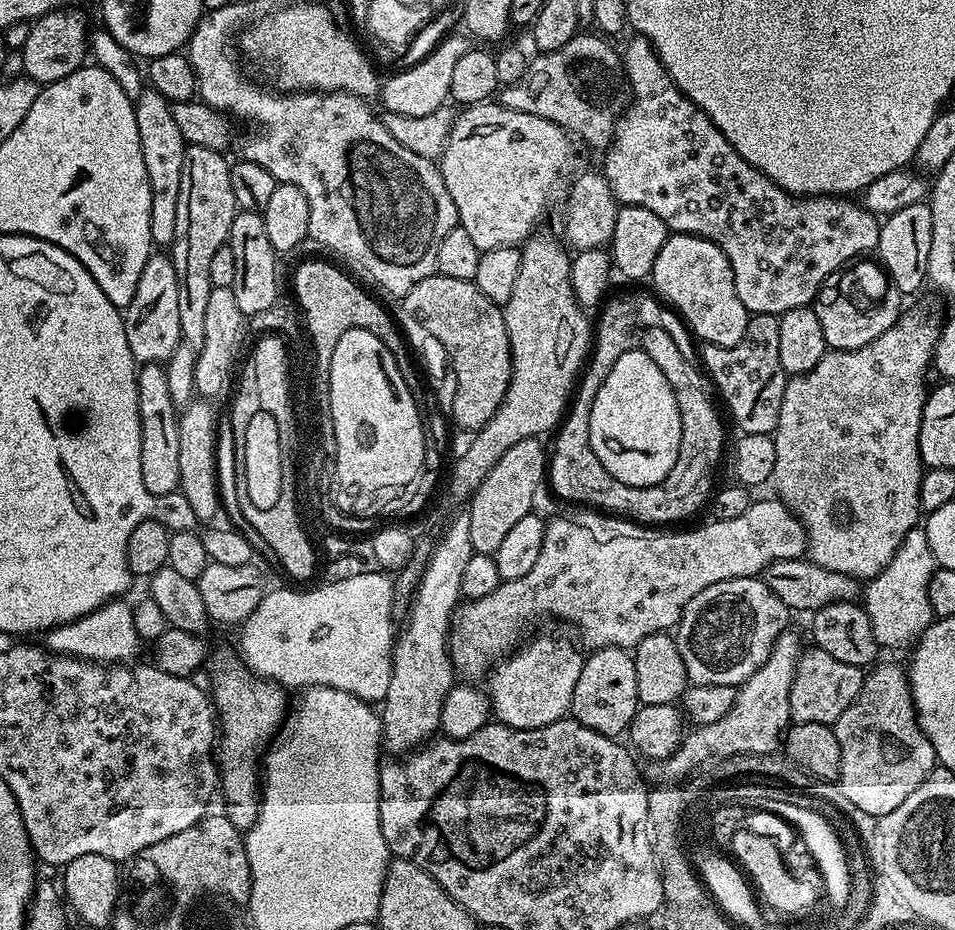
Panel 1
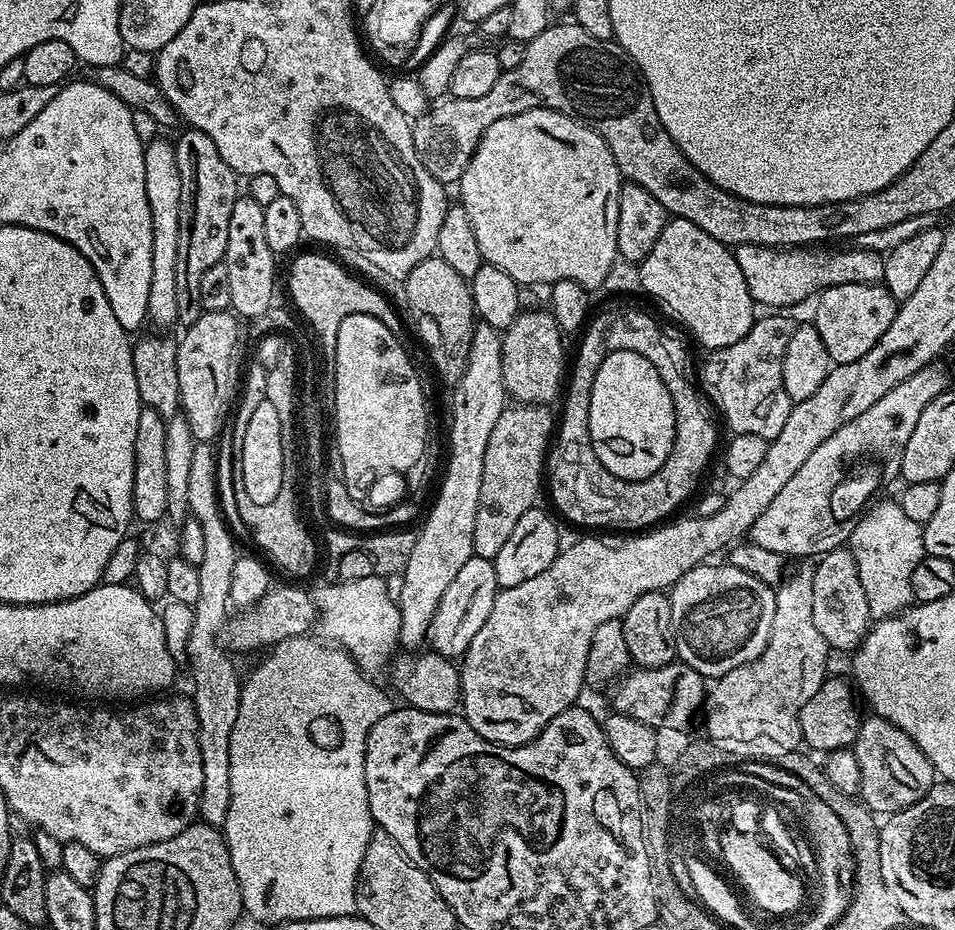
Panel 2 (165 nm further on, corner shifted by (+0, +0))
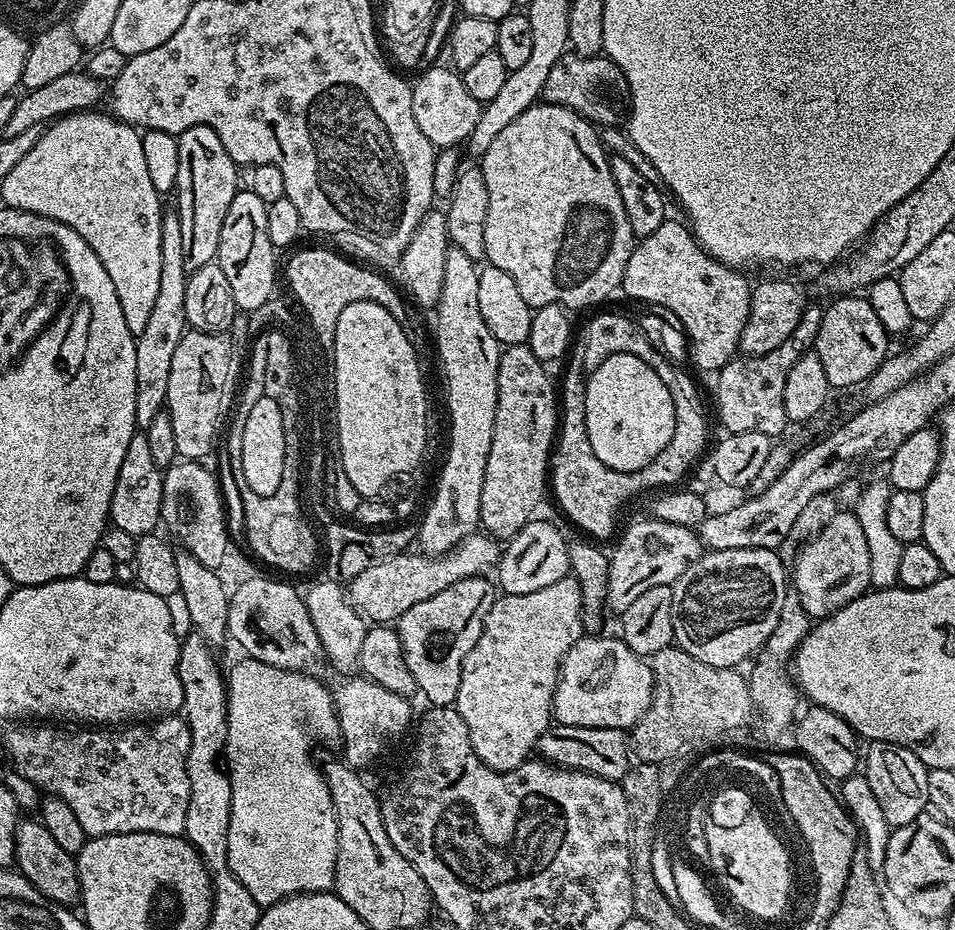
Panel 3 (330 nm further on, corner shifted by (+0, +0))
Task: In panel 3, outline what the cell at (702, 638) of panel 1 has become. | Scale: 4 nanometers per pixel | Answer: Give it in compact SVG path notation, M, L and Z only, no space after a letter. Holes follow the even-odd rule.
M770 548L705 551L672 585L675 647L686 650L686 654L698 658L698 662L706 662L706 666L736 668L743 660L751 661L763 649L774 626L778 626L778 614L790 588L786 564L780 561L780 554Z

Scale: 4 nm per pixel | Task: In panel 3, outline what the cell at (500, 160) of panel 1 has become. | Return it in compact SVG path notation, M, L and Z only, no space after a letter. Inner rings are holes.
M537 102L527 108L494 142L490 150L479 161L478 167L486 178L486 190L490 194L490 207L486 213L486 260L498 270L506 270L510 278L514 278L514 286L518 286L522 298L526 298L529 308L535 310L551 304L563 304L569 310L588 308L591 304L600 304L612 291L619 289L624 282L626 262L630 262L630 254L634 247L634 237L630 230L630 222L626 219L626 210L622 207L622 198L618 194L618 186L614 186L614 174L610 170L610 156L600 140L600 133L592 121L584 119L578 113L564 108L561 104Z

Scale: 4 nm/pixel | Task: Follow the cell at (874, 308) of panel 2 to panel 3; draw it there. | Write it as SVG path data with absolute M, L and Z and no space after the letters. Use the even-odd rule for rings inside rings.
M844 294L832 305L824 308L822 326L818 326L814 351L826 370L826 378L833 389L863 385L871 378L878 366L889 355L890 333L878 322L874 306L860 294Z

